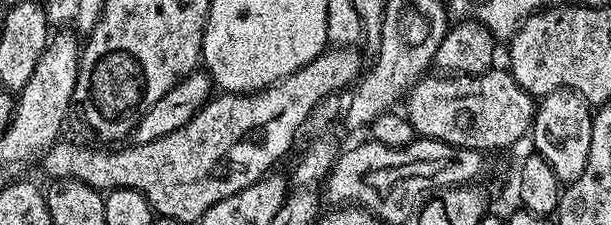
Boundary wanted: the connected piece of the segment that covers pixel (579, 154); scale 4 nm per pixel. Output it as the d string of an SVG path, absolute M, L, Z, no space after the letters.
M559 89L539 98L530 130L531 148L540 153L550 167L554 167L554 175L558 175L562 183L578 179L586 167L593 116L593 106L575 89Z

